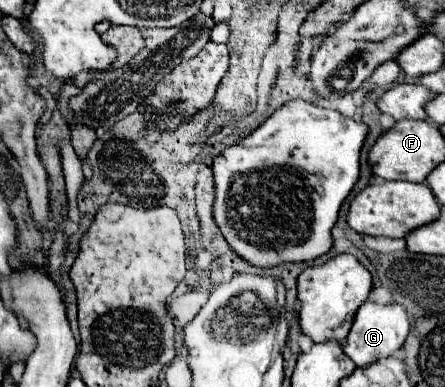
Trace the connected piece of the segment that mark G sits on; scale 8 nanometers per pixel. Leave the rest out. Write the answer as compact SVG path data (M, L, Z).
M364 302L354 318L354 326L346 338L344 352L350 356L350 360L360 368L368 366L380 358L392 356L402 348L406 342L406 336L410 334L410 320L406 308L400 304L376 304L376 302Z

